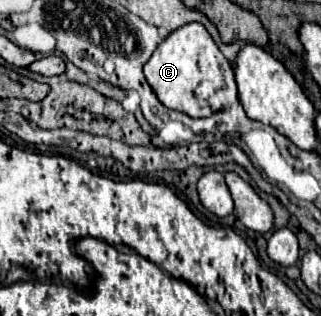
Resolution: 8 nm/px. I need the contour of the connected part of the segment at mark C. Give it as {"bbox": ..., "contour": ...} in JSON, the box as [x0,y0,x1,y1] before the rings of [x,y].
{"bbox":[145,23,237,117],"contour":[[[187,23],[175,29],[167,39],[163,39],[145,65],[145,79],[151,85],[157,99],[161,99],[161,103],[167,109],[187,113],[189,117],[211,117],[213,113],[225,111],[231,103],[237,101],[237,83],[233,77],[233,65],[223,57],[223,53],[219,51],[219,47],[215,45],[215,41],[201,23]]]}

